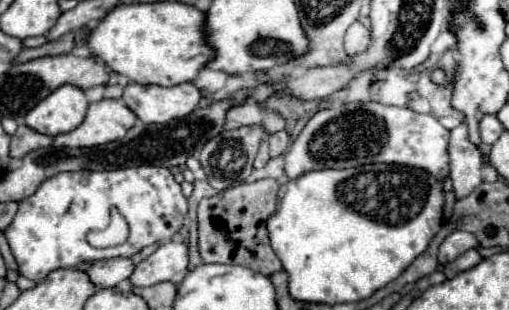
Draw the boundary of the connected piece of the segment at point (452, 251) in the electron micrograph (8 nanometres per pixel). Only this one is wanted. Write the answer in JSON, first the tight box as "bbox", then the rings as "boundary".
{"bbox":[438,230,478,264],"boundary":[[[454,230],[450,236],[446,236],[446,240],[440,244],[440,252],[438,252],[438,262],[440,264],[448,264],[452,260],[456,260],[460,254],[464,254],[470,248],[478,248],[478,240],[472,232],[464,232],[464,230]]]}

